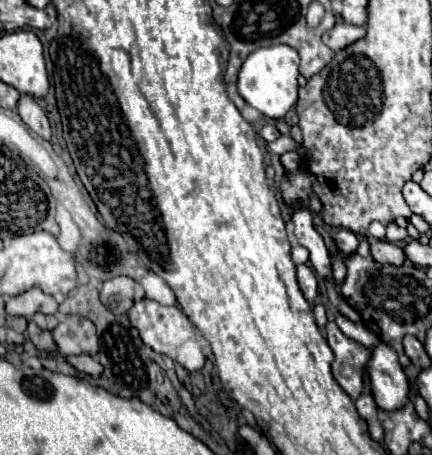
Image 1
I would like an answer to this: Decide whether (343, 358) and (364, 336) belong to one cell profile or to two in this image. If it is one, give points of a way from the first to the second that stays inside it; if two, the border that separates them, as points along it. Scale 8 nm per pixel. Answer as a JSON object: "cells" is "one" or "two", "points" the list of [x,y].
{"cells":"two","points":[[335,321],[340,331],[346,337],[357,341],[366,349],[371,350]]}

